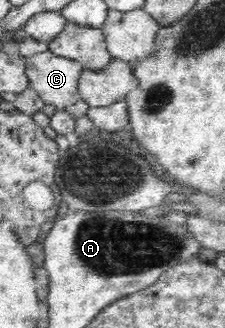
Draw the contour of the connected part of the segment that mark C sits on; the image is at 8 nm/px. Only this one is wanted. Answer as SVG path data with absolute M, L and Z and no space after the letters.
M44 51L34 55L26 56L26 75L29 79L29 86L34 88L42 101L54 105L57 109L65 109L80 101L81 95L77 88L80 73L85 69L76 60L58 57L52 51Z

